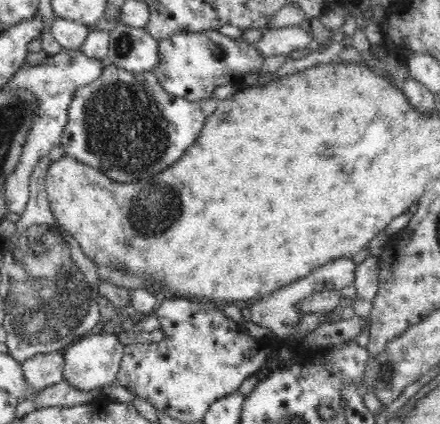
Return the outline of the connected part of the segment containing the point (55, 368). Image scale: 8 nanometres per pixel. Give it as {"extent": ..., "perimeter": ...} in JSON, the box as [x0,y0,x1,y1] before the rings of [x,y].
{"extent":[22,352,64,392],"perimeter":[[[61,352],[34,356],[22,364],[23,375],[31,391],[40,392],[62,379],[64,357]]]}

